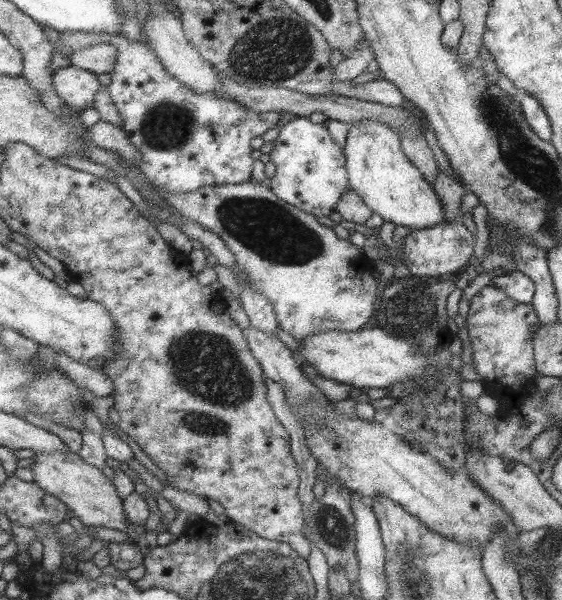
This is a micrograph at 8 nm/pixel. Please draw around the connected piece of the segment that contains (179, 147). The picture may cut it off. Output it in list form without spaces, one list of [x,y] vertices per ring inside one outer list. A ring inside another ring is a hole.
[[[63,31],[59,34],[57,48],[53,53],[61,54],[64,59],[70,57],[77,49],[104,42],[117,49],[117,56],[110,71],[111,82],[107,85],[109,98],[116,106],[121,119],[121,130],[126,140],[136,147],[140,154],[140,165],[136,169],[152,186],[168,194],[192,193],[204,186],[222,186],[225,184],[243,184],[250,179],[250,139],[262,135],[272,128],[280,118],[280,112],[272,111],[257,114],[244,106],[228,99],[214,97],[211,93],[200,93],[191,90],[183,82],[173,78],[163,68],[162,62],[155,53],[140,41],[131,42],[118,34]]]

